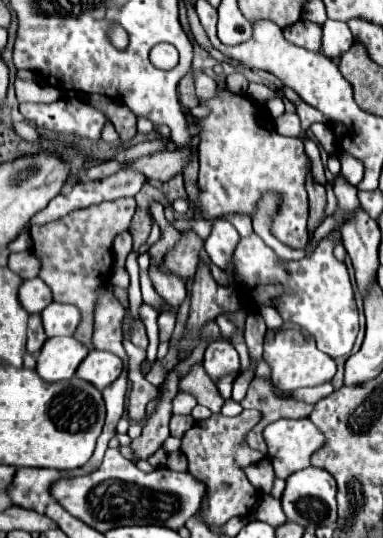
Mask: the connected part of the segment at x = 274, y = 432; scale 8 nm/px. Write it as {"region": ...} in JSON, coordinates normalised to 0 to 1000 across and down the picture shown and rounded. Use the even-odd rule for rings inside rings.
{"region":[[[791,777],[791,781],[728,781],[728,784],[713,784],[692,796],[687,803],[692,810],[692,822],[702,829],[702,844],[697,851],[708,855],[713,870],[718,870],[718,900],[713,900],[713,911],[708,911],[708,922],[713,926],[734,926],[739,922],[739,911],[744,911],[744,888],[755,888],[765,877],[775,874],[791,874],[802,866],[812,866],[807,851],[812,844],[843,829],[843,818],[849,810],[822,796],[822,788],[812,788],[807,777]],[[739,888],[739,892],[728,892]]]}

